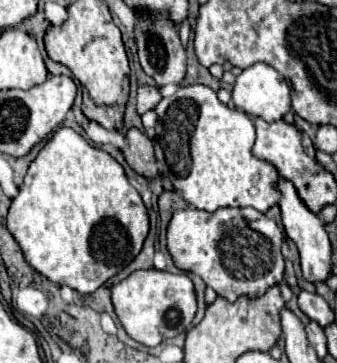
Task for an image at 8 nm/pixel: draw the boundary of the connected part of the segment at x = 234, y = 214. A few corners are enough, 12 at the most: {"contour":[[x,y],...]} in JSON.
{"contour":[[254,208],[176,210],[174,264],[228,302],[282,282],[278,224]]}

